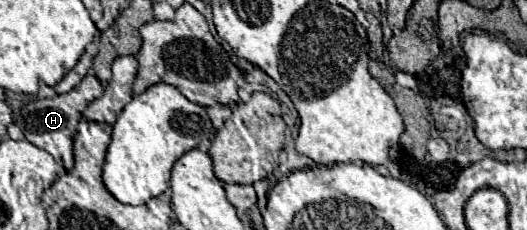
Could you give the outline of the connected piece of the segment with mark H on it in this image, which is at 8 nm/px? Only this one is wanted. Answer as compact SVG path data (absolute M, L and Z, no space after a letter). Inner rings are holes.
M88 75L86 81L80 87L74 87L70 93L62 93L62 95L56 95L52 99L34 99L34 101L26 103L22 107L22 113L20 113L22 115L22 133L24 133L24 137L32 145L48 151L58 165L62 165L66 171L70 171L72 165L74 165L72 137L74 137L76 125L82 117L82 109L92 99L96 99L100 95L102 95L102 85L98 87L96 79L92 75ZM88 85L90 85L90 89L88 89Z

